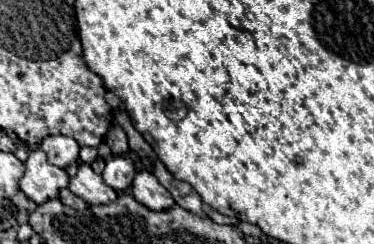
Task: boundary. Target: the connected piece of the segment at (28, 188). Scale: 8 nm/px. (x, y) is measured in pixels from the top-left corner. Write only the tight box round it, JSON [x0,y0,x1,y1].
[20,149,70,205]

